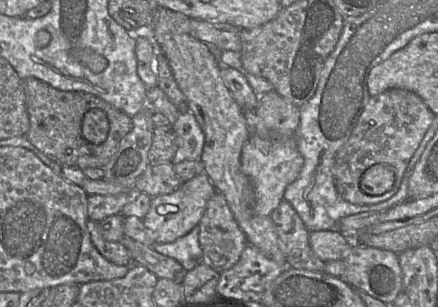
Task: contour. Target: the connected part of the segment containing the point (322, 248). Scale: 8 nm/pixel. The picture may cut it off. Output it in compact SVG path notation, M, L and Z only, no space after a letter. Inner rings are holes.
M331 230L311 232L309 245L314 254L324 262L342 260L352 248L341 232Z

